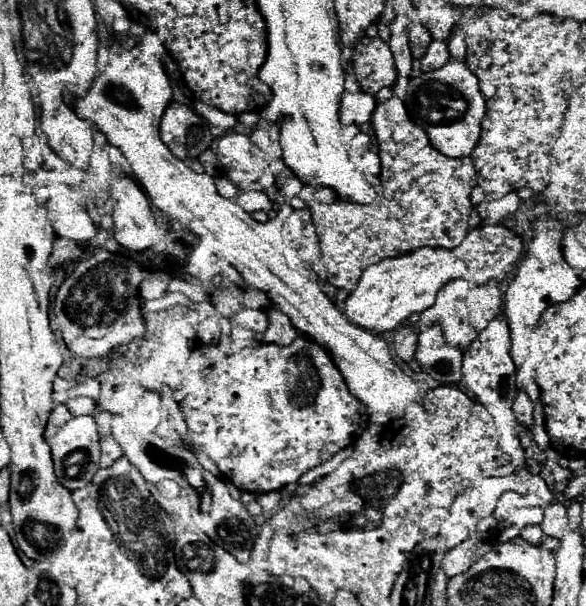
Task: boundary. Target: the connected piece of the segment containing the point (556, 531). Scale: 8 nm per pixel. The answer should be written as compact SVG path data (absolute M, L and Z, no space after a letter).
M558 501L550 503L544 507L544 519L542 519L542 533L546 537L556 537L560 539L568 531L568 521L566 521L566 507Z

